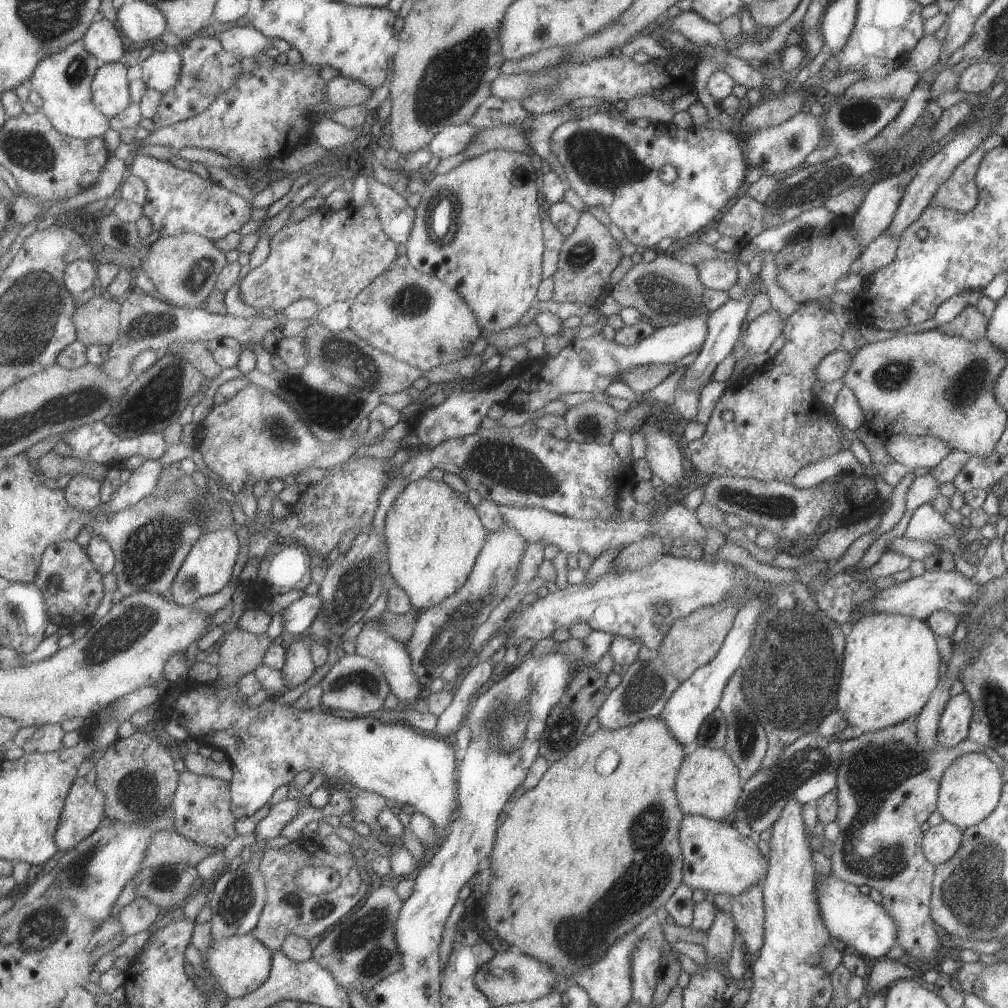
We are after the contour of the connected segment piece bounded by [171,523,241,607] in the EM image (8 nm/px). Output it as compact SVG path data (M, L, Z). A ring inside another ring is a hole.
M225 524L225 528L205 533L194 545L187 559L178 572L176 582L171 588L173 600L179 605L193 606L197 600L207 595L221 592L228 586L235 574L235 564L239 556L239 536L235 534L232 525Z

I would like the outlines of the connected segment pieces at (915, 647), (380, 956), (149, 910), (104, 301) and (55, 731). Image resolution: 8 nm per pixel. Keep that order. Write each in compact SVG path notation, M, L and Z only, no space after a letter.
M866 613L845 630L835 709L841 712L847 725L860 728L862 733L878 731L915 718L939 682L939 661L935 636L926 621L903 615Z
M394 885L379 887L369 894L364 905L337 923L315 942L313 959L332 972L348 993L372 989L384 978L403 968L402 954L396 941L395 926L403 910L404 901Z
M137 896L123 908L123 912L116 920L121 923L123 937L126 937L147 930L163 912L162 908L151 899Z
M103 292L78 305L74 320L79 341L110 346L120 333L122 301Z
M61 723L22 727L14 738L12 746L18 746L27 753L50 753L63 748L65 730Z

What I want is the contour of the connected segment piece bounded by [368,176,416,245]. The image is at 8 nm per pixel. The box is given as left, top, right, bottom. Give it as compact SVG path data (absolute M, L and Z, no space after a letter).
M375 176L368 178L368 189L371 199L379 209L385 232L395 242L406 245L416 223L416 208L397 189L382 184Z

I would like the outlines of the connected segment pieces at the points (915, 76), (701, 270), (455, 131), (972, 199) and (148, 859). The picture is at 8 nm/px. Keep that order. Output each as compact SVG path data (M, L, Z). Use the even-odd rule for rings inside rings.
M909 67L893 69L886 77L880 79L861 79L849 85L843 97L870 99L881 97L886 99L906 99L913 87L918 83L920 74Z
M704 262L696 264L698 279L707 289L728 290L737 284L737 263Z
M471 123L445 127L427 147L433 151L434 156L441 159L449 158L459 152L465 152L470 143L476 139L480 130L483 129L478 129Z
M975 149L967 158L958 162L949 176L939 184L928 206L962 213L973 208L977 202L973 187L974 176L983 153L984 151Z
M175 830L159 831L152 836L142 866L145 869L161 865L196 865L217 850L202 845Z

